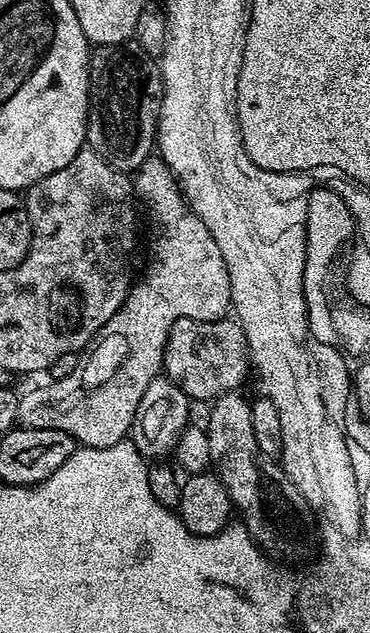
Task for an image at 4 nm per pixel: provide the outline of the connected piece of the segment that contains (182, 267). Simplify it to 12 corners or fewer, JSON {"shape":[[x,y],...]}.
{"shape":[[176,174],[134,190],[152,252],[74,373],[19,426],[125,442],[180,319],[223,319],[230,273]]}

